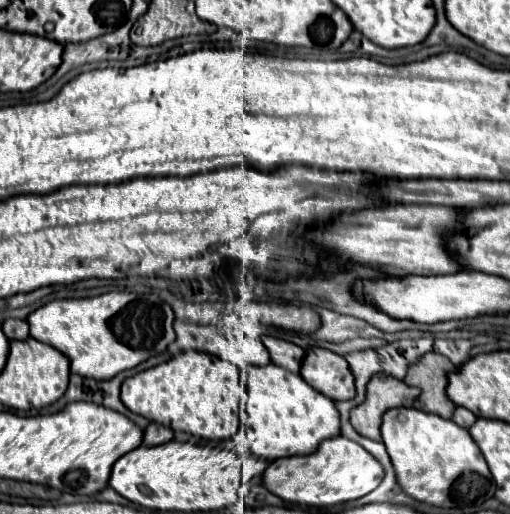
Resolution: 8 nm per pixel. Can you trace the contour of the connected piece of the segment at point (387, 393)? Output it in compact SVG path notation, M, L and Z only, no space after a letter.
M374 375L368 383L364 403L350 411L350 423L360 435L372 441L380 441L382 415L392 407L408 407L408 399L412 407L418 395L418 389L410 389L408 385L390 375Z

